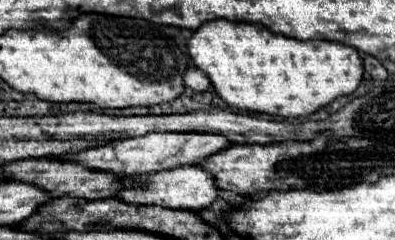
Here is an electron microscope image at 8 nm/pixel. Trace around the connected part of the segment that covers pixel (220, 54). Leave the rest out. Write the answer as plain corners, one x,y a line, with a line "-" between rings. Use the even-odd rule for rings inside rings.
204,23
188,41
188,53
230,107
280,117
316,113
336,97
354,93
364,75
362,59
350,45
298,41
252,23

